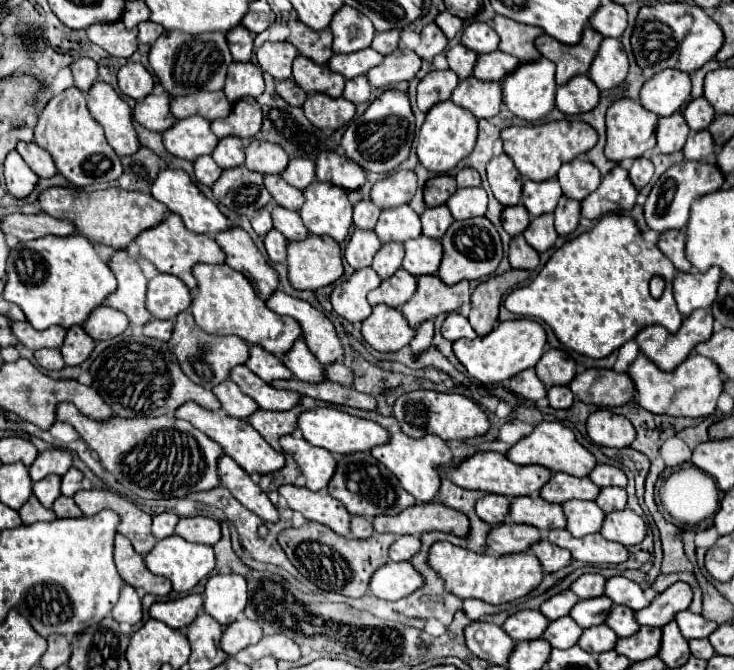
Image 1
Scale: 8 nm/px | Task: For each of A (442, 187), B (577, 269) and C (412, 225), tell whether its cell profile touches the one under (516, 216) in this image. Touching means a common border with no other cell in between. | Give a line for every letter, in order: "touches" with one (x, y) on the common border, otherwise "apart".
A: apart
B: apart
C: apart

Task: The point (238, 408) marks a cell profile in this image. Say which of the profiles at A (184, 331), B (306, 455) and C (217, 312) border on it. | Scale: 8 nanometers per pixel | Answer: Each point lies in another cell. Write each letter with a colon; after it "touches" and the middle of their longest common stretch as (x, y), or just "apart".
A: touches (221, 383)
B: apart
C: apart

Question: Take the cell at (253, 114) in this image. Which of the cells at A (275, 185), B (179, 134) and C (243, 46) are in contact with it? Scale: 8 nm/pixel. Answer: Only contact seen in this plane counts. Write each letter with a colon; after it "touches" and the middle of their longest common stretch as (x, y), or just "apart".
A: apart
B: touches (213, 132)
C: apart

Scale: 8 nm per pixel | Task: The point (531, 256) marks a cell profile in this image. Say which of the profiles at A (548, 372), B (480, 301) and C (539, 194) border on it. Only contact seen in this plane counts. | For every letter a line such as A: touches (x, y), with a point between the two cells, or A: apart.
A: apart
B: touches (521, 268)
C: apart

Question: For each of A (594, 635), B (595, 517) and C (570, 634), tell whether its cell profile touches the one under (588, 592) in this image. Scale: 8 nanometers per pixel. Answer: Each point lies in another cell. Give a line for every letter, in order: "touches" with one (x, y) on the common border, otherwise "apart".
A: apart
B: apart
C: apart

